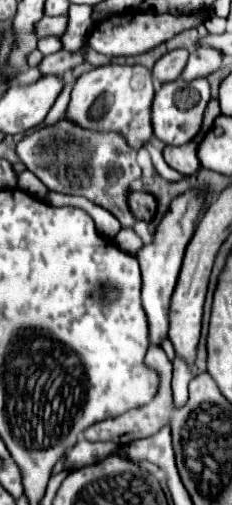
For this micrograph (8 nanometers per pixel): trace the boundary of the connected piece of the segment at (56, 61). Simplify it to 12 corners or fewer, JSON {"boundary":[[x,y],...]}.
{"boundary":[[57,51],[43,57],[41,75],[63,77],[79,63],[81,51],[73,55]]}

